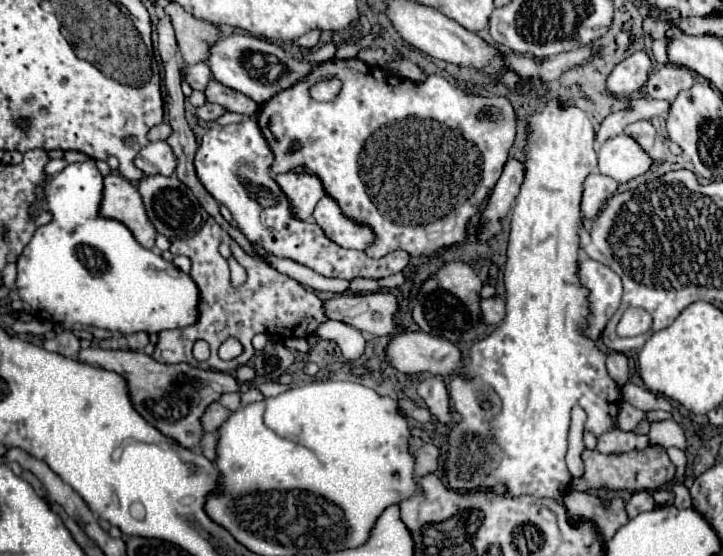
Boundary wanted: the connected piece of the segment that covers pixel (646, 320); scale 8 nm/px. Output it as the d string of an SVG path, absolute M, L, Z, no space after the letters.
M628 308L622 316L622 322L618 324L616 332L618 336L636 336L648 332L652 326L652 318L642 308Z

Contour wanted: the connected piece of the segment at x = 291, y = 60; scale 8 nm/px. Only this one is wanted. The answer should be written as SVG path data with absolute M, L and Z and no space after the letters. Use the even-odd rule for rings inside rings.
M250 34L224 36L210 50L210 68L212 68L214 80L218 80L220 84L224 84L232 90L246 94L258 106L264 106L282 90L288 90L290 86L308 78L308 74L316 66L318 66L318 62L306 62L306 60L298 60L294 56L288 56L278 44L274 44L266 38L250 36Z

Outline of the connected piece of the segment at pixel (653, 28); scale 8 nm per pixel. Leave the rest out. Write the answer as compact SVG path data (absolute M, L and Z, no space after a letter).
M646 18L644 24L642 24L642 28L644 28L644 32L646 32L652 40L656 40L656 38L662 38L662 36L664 36L668 24L666 24L666 22L656 22L656 20L652 20L652 18Z

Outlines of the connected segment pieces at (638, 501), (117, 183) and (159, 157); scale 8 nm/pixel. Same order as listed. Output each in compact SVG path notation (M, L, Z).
M642 490L642 492L634 492L634 494L630 494L630 498L626 500L624 508L626 508L628 518L636 518L640 512L654 510L654 508L656 508L656 502L654 502L654 498L652 498L650 492Z
M116 174L106 176L100 212L106 218L116 218L124 222L144 248L154 248L158 232L146 214L138 188L132 182Z
M150 142L146 148L142 148L134 160L134 164L144 172L144 174L162 174L162 176L172 176L176 170L176 156L168 142Z

